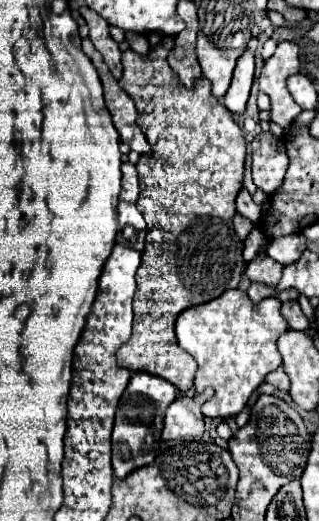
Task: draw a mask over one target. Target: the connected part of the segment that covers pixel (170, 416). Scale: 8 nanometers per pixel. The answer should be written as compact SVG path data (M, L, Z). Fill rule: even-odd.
M206 389L204 393L194 395L194 397L174 399L174 403L168 407L166 417L164 417L161 439L164 441L201 439L204 433L204 415L200 413L200 407L212 395L214 391Z

